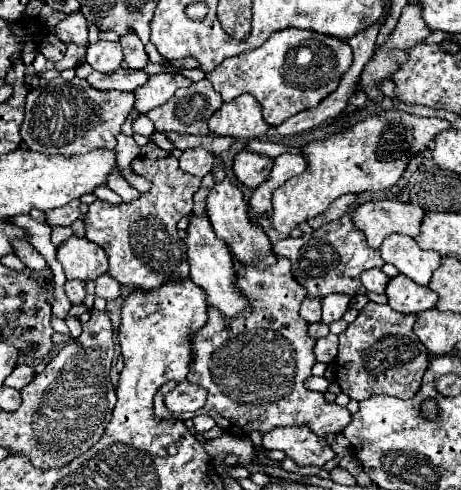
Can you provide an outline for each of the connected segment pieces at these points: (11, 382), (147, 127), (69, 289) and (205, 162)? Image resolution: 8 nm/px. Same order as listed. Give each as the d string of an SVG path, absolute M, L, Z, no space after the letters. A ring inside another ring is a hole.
M19 364L19 366L11 372L11 376L5 380L5 386L13 386L15 390L21 390L21 388L25 388L33 378L35 378L33 366Z
M145 114L139 116L139 118L133 122L133 130L135 130L135 134L141 134L141 136L151 136L151 134L155 132L153 122L151 122Z
M67 280L65 282L65 294L71 300L71 304L81 304L85 298L85 282L81 280Z
M191 148L191 150L185 150L183 156L179 158L179 166L183 172L187 174L193 174L197 178L203 178L205 174L211 172L211 166L213 166L213 154L203 150L203 148Z

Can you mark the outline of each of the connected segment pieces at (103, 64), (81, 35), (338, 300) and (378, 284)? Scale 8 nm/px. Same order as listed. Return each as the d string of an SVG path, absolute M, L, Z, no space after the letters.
M97 42L87 48L87 58L85 62L91 64L93 70L103 72L103 74L113 74L121 62L123 62L123 52L119 42Z
M81 12L69 14L69 16L63 18L55 28L57 28L57 38L63 40L65 44L69 44L69 42L85 44L85 46L89 44L89 42L87 42L87 34L89 34L89 30L87 30L87 20L83 18Z
M329 294L323 300L323 318L321 318L321 322L331 324L331 322L339 320L347 312L349 302L351 302L351 298L347 294Z
M373 268L373 270L365 270L361 274L361 284L365 290L371 290L371 292L377 292L377 294L383 294L385 292L385 284L389 282L389 276L385 276L381 272L381 268Z

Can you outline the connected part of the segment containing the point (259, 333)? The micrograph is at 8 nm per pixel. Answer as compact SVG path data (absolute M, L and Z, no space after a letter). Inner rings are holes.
M279 256L271 268L259 270L255 266L245 266L233 258L233 268L237 274L237 288L249 300L249 308L229 318L221 314L217 308L207 306L207 324L191 336L193 362L189 366L187 380L197 382L199 386L209 390L207 404L199 410L199 414L211 416L217 422L217 426L221 426L229 434L247 436L253 430L269 432L269 428L301 424L309 424L309 428L313 428L317 436L327 436L329 432L339 434L341 428L345 428L345 424L349 424L351 420L349 410L337 406L335 402L327 402L323 394L311 392L303 386L303 382L311 376L311 368L317 360L313 354L315 340L307 334L309 324L299 316L299 306L301 300L307 296L307 290L301 284L297 284L291 272L291 262Z

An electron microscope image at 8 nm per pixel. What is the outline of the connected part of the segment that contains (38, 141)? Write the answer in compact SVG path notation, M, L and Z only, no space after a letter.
M55 78L47 82L41 88L33 88L27 94L25 100L25 120L21 124L21 140L29 150L43 152L43 154L85 154L93 152L99 148L115 148L115 136L121 132L121 124L133 110L135 96L133 92L97 92L95 88L89 88L87 80L73 78L73 80L63 80Z

